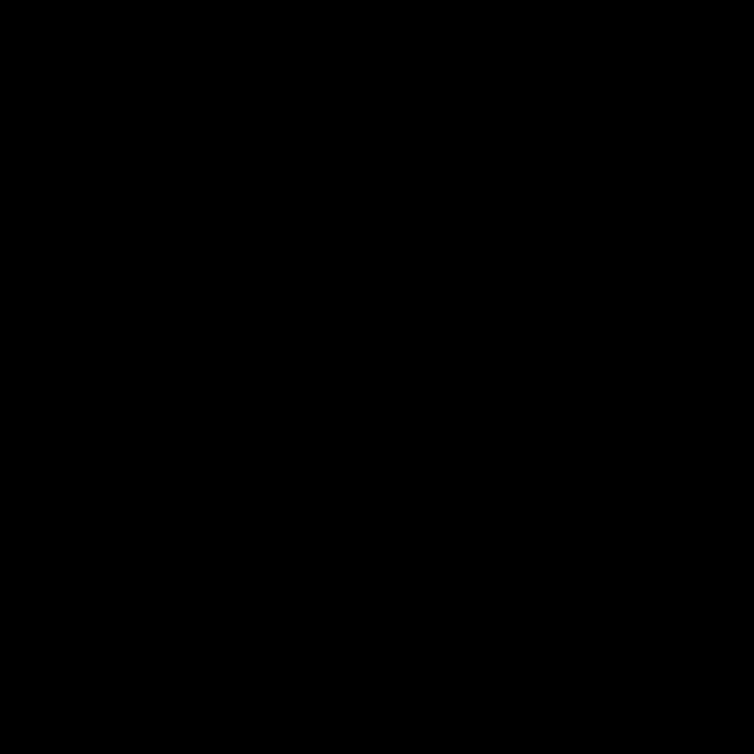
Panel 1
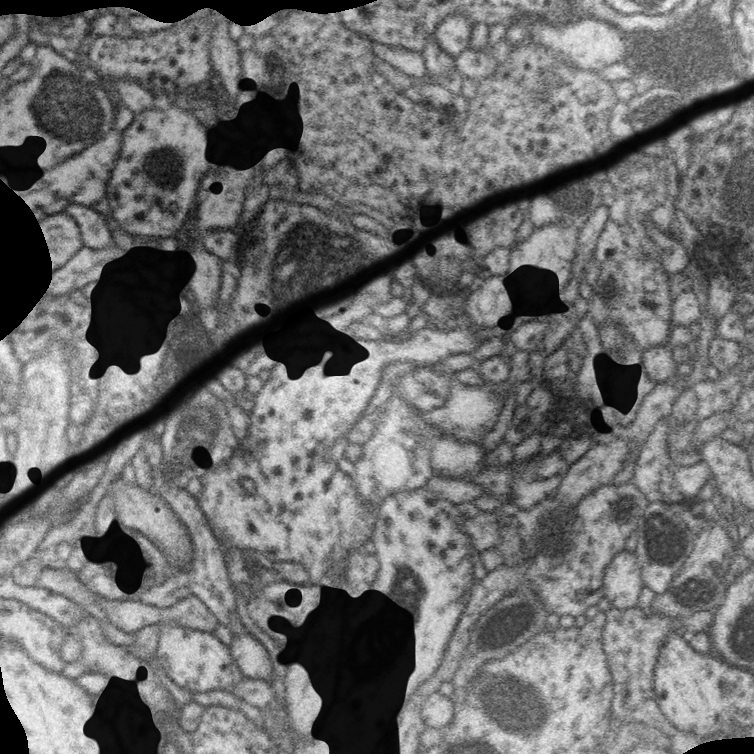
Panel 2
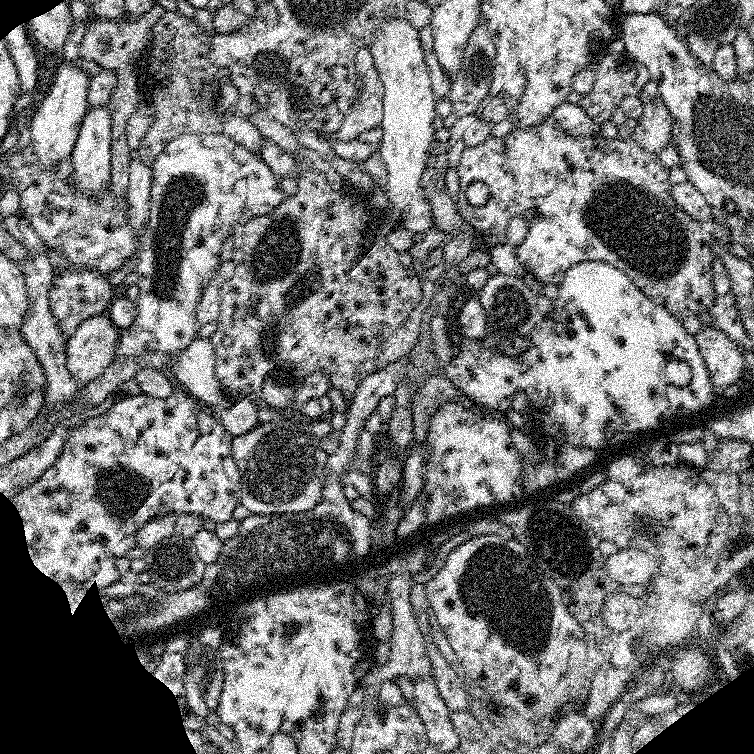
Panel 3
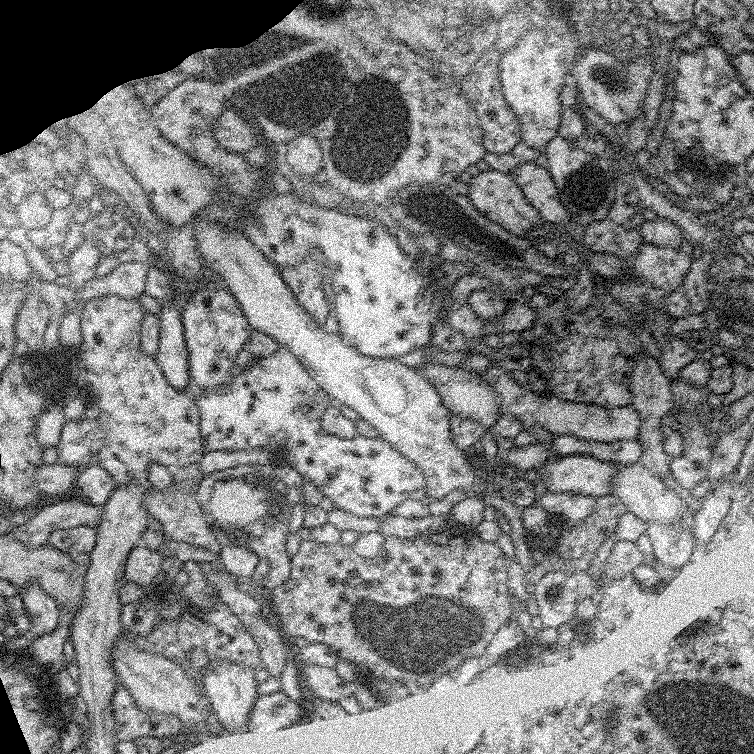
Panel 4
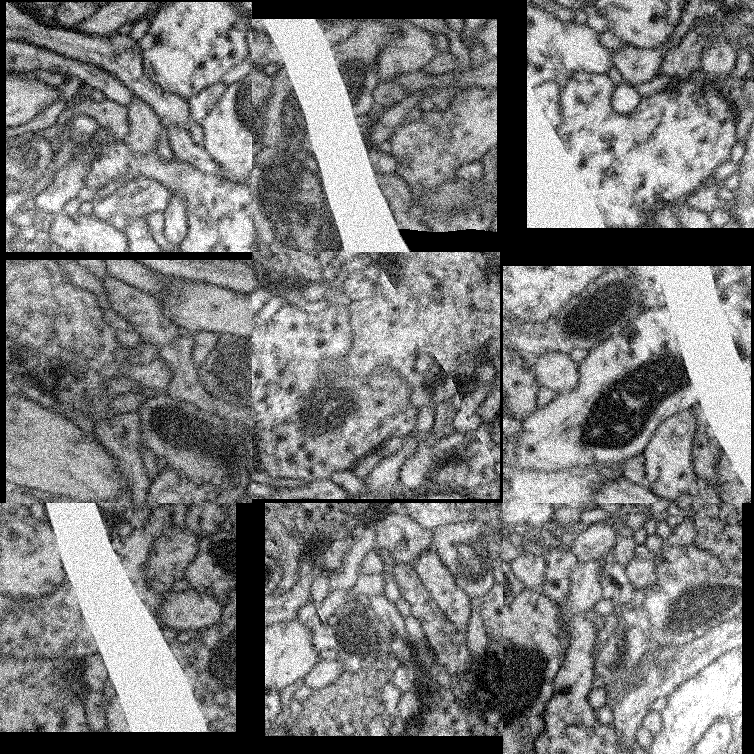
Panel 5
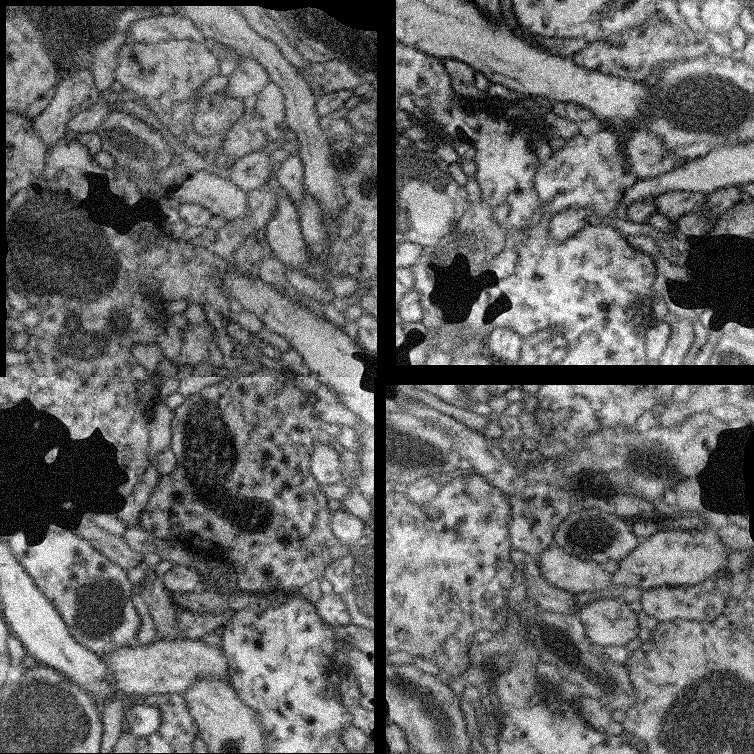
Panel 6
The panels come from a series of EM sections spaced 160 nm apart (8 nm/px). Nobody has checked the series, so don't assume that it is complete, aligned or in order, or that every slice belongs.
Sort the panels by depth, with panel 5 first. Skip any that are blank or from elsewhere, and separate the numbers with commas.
5, 2, 4, 6, 3

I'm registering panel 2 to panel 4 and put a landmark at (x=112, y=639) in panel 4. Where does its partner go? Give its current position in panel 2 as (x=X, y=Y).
(x=44, y=410)

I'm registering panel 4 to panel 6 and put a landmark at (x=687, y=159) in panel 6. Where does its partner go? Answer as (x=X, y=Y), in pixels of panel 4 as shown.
(x=181, y=239)

